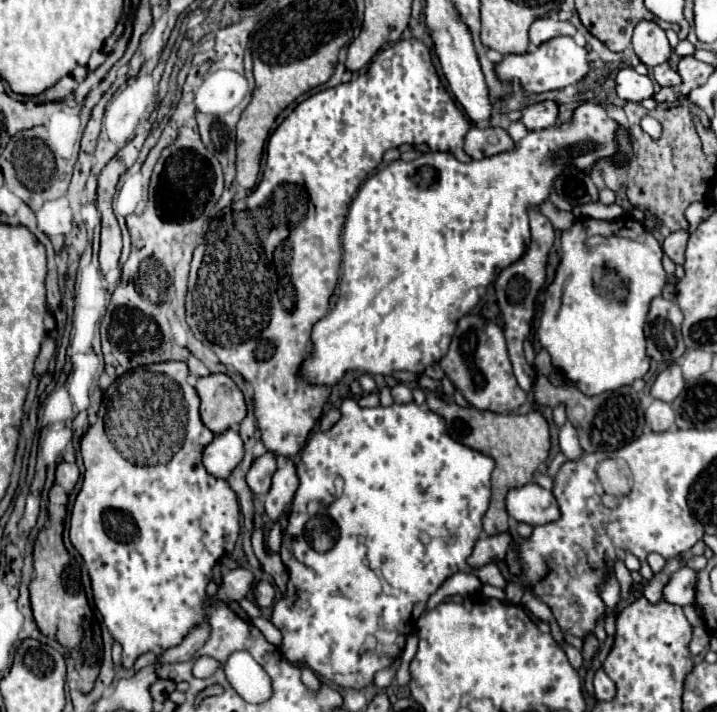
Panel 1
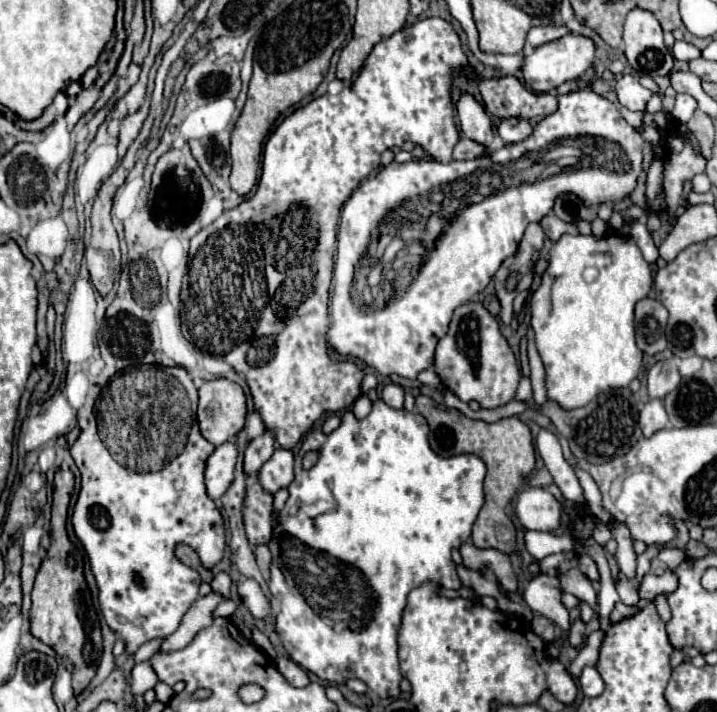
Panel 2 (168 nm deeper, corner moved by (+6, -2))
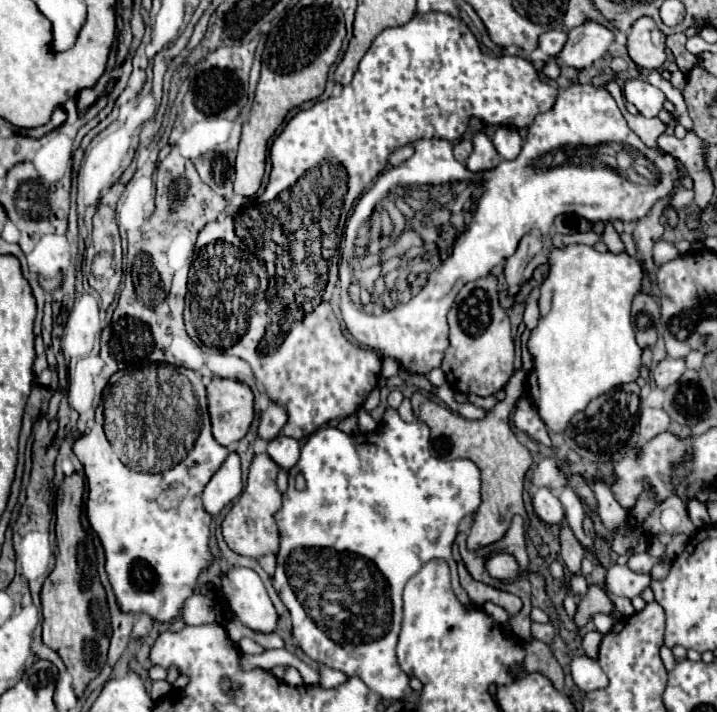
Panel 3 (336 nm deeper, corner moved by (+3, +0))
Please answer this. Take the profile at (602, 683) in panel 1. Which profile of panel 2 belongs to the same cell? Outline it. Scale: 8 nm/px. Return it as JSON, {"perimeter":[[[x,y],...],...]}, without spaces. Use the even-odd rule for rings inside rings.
{"perimeter":[[[584,668],[580,676],[580,686],[584,696],[600,696],[604,692],[604,680],[596,668]]]}

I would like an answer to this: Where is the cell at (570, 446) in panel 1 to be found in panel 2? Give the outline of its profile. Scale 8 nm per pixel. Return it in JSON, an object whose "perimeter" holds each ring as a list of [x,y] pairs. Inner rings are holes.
{"perimeter":[[[576,462],[572,468],[574,468],[574,474],[576,474],[576,478],[578,478],[578,482],[580,482],[582,490],[584,490],[584,498],[586,498],[586,502],[588,502],[590,514],[596,516],[598,522],[602,522],[602,524],[606,524],[606,526],[612,526],[612,524],[610,524],[610,514],[606,514],[604,508],[600,506],[602,496],[600,496],[600,490],[598,490],[596,482],[592,480],[592,476],[582,468],[580,462]]]}

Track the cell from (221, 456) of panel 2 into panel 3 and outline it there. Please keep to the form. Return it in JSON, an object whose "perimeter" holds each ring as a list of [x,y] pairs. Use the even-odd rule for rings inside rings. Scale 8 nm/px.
{"perimeter":[[[235,452],[227,456],[227,460],[221,464],[221,468],[213,474],[209,484],[203,490],[203,508],[217,516],[227,504],[231,504],[243,490],[241,480],[241,462]]]}

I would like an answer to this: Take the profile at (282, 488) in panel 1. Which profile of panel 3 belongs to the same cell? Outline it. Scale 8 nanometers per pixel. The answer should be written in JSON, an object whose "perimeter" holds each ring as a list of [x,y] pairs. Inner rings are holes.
{"perimeter":[[[279,434],[273,438],[267,446],[267,454],[277,462],[279,468],[293,468],[299,460],[299,442],[295,438],[289,438],[285,434]]]}

